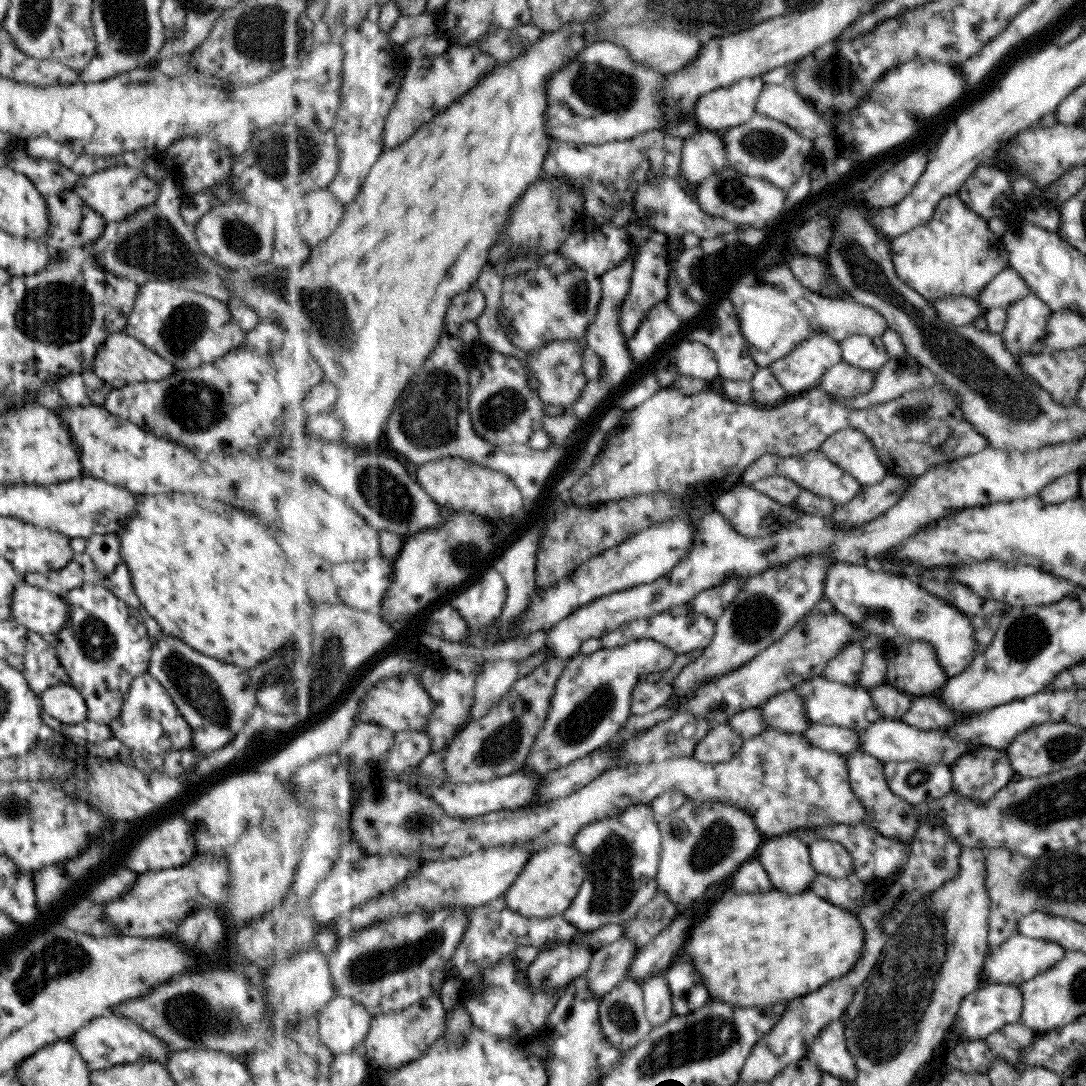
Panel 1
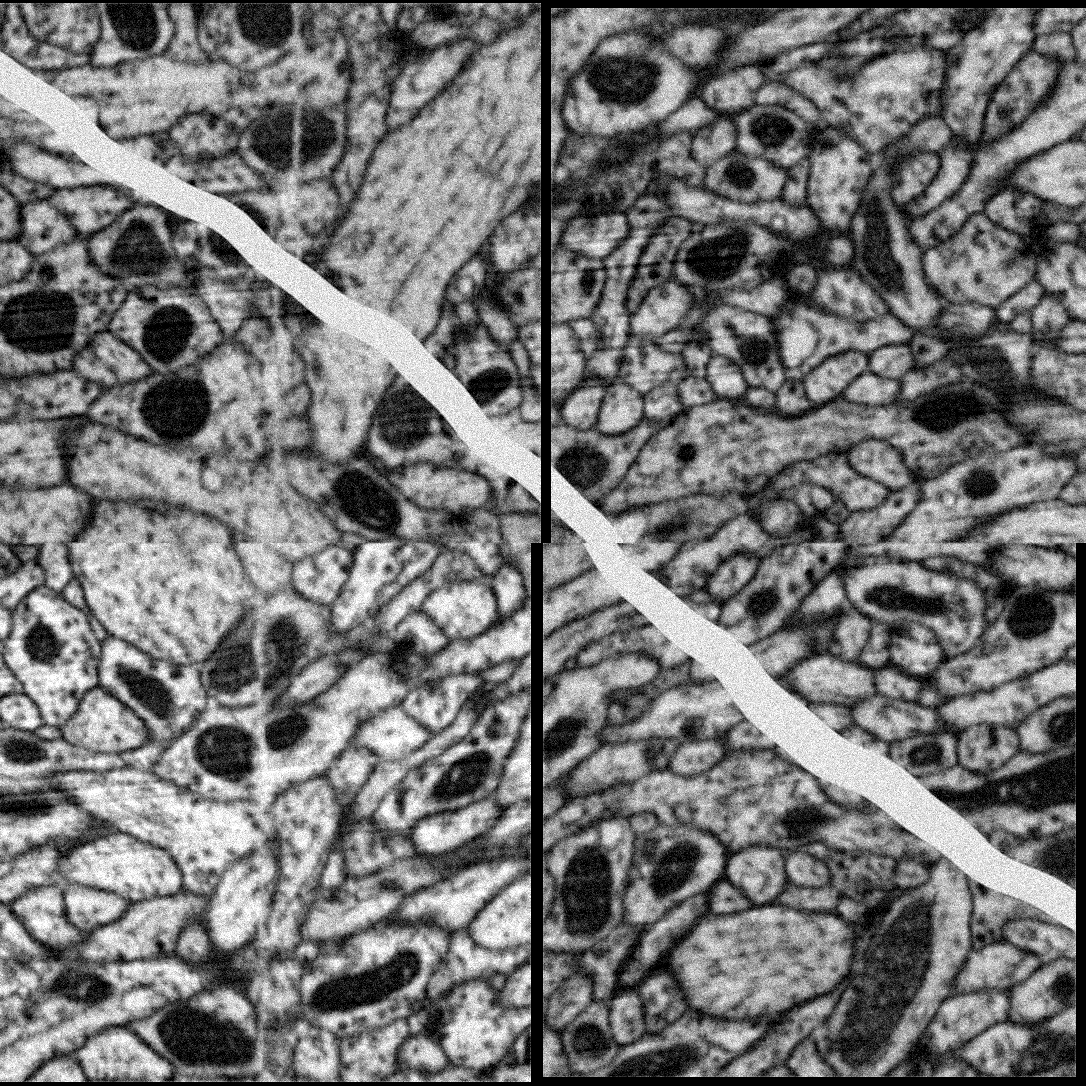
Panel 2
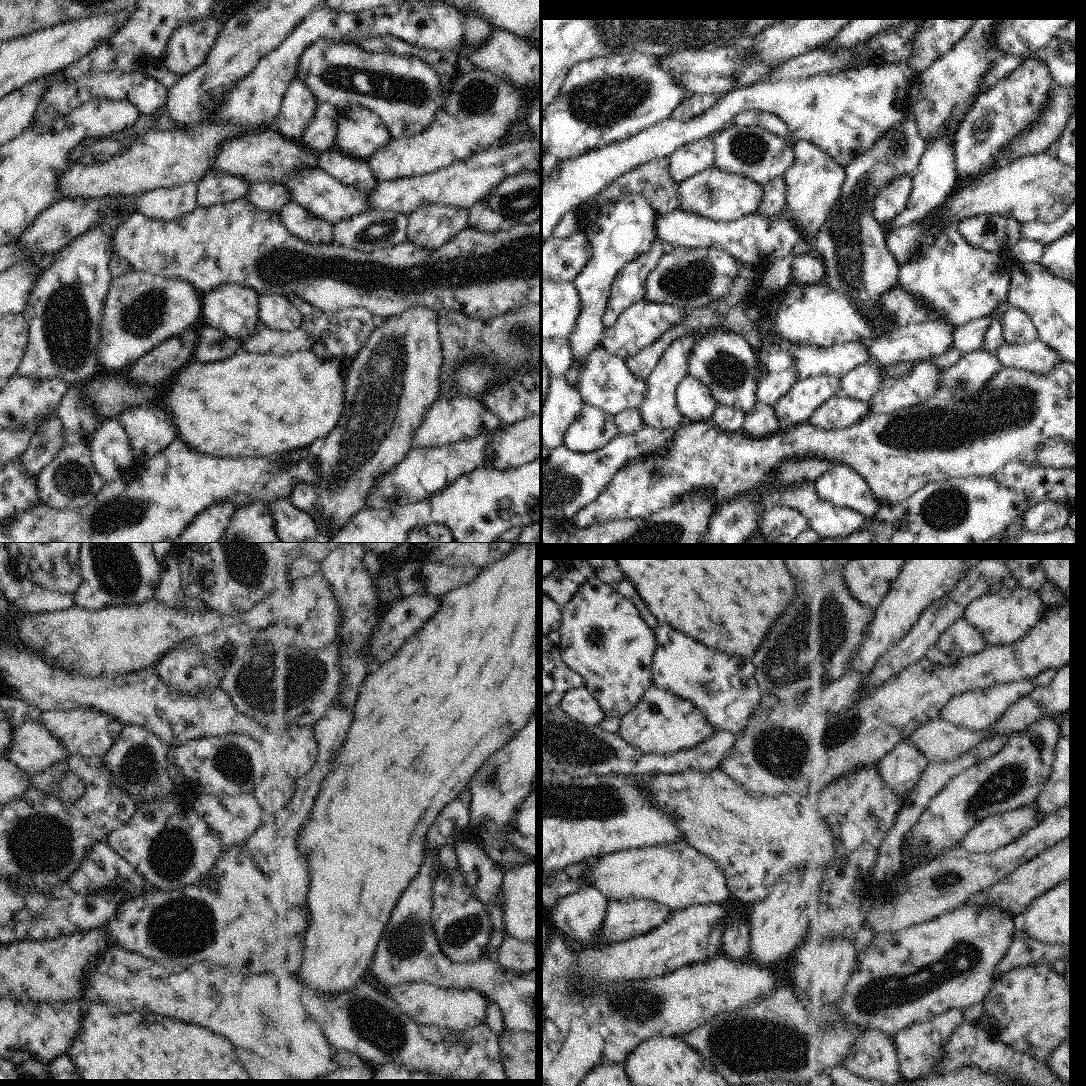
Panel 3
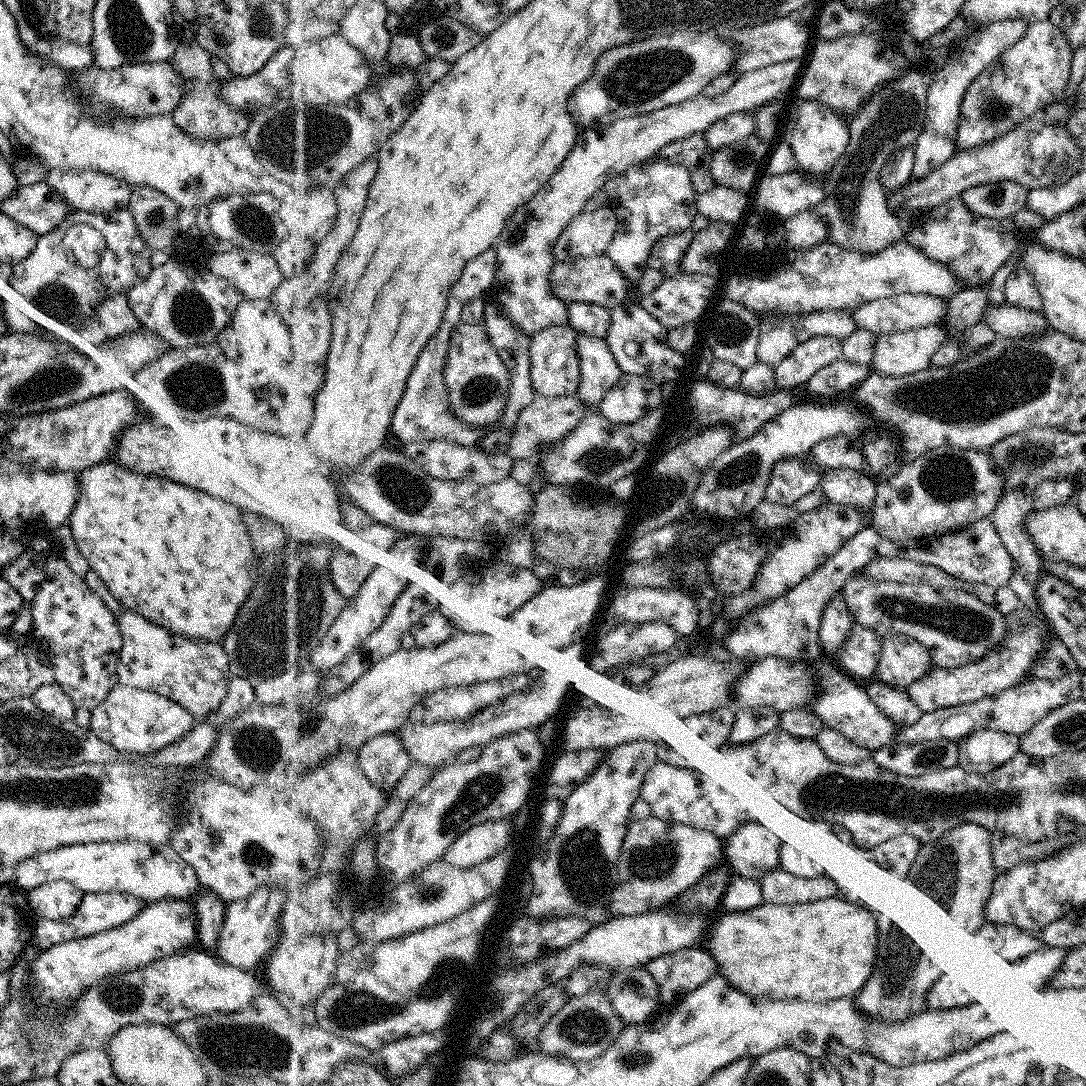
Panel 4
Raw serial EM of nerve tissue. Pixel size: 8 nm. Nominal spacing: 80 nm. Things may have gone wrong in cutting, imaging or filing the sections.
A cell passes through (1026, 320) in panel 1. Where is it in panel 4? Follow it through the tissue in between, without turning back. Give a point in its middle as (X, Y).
(1021, 290)

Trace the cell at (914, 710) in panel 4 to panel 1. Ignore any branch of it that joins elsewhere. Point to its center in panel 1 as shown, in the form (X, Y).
(894, 704)

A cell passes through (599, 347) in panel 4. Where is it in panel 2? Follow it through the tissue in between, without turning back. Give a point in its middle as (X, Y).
(582, 411)

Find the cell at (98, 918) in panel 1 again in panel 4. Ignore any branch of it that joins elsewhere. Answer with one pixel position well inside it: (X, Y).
(55, 901)

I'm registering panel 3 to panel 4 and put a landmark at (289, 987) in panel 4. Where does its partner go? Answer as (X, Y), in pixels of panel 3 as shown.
(809, 977)

